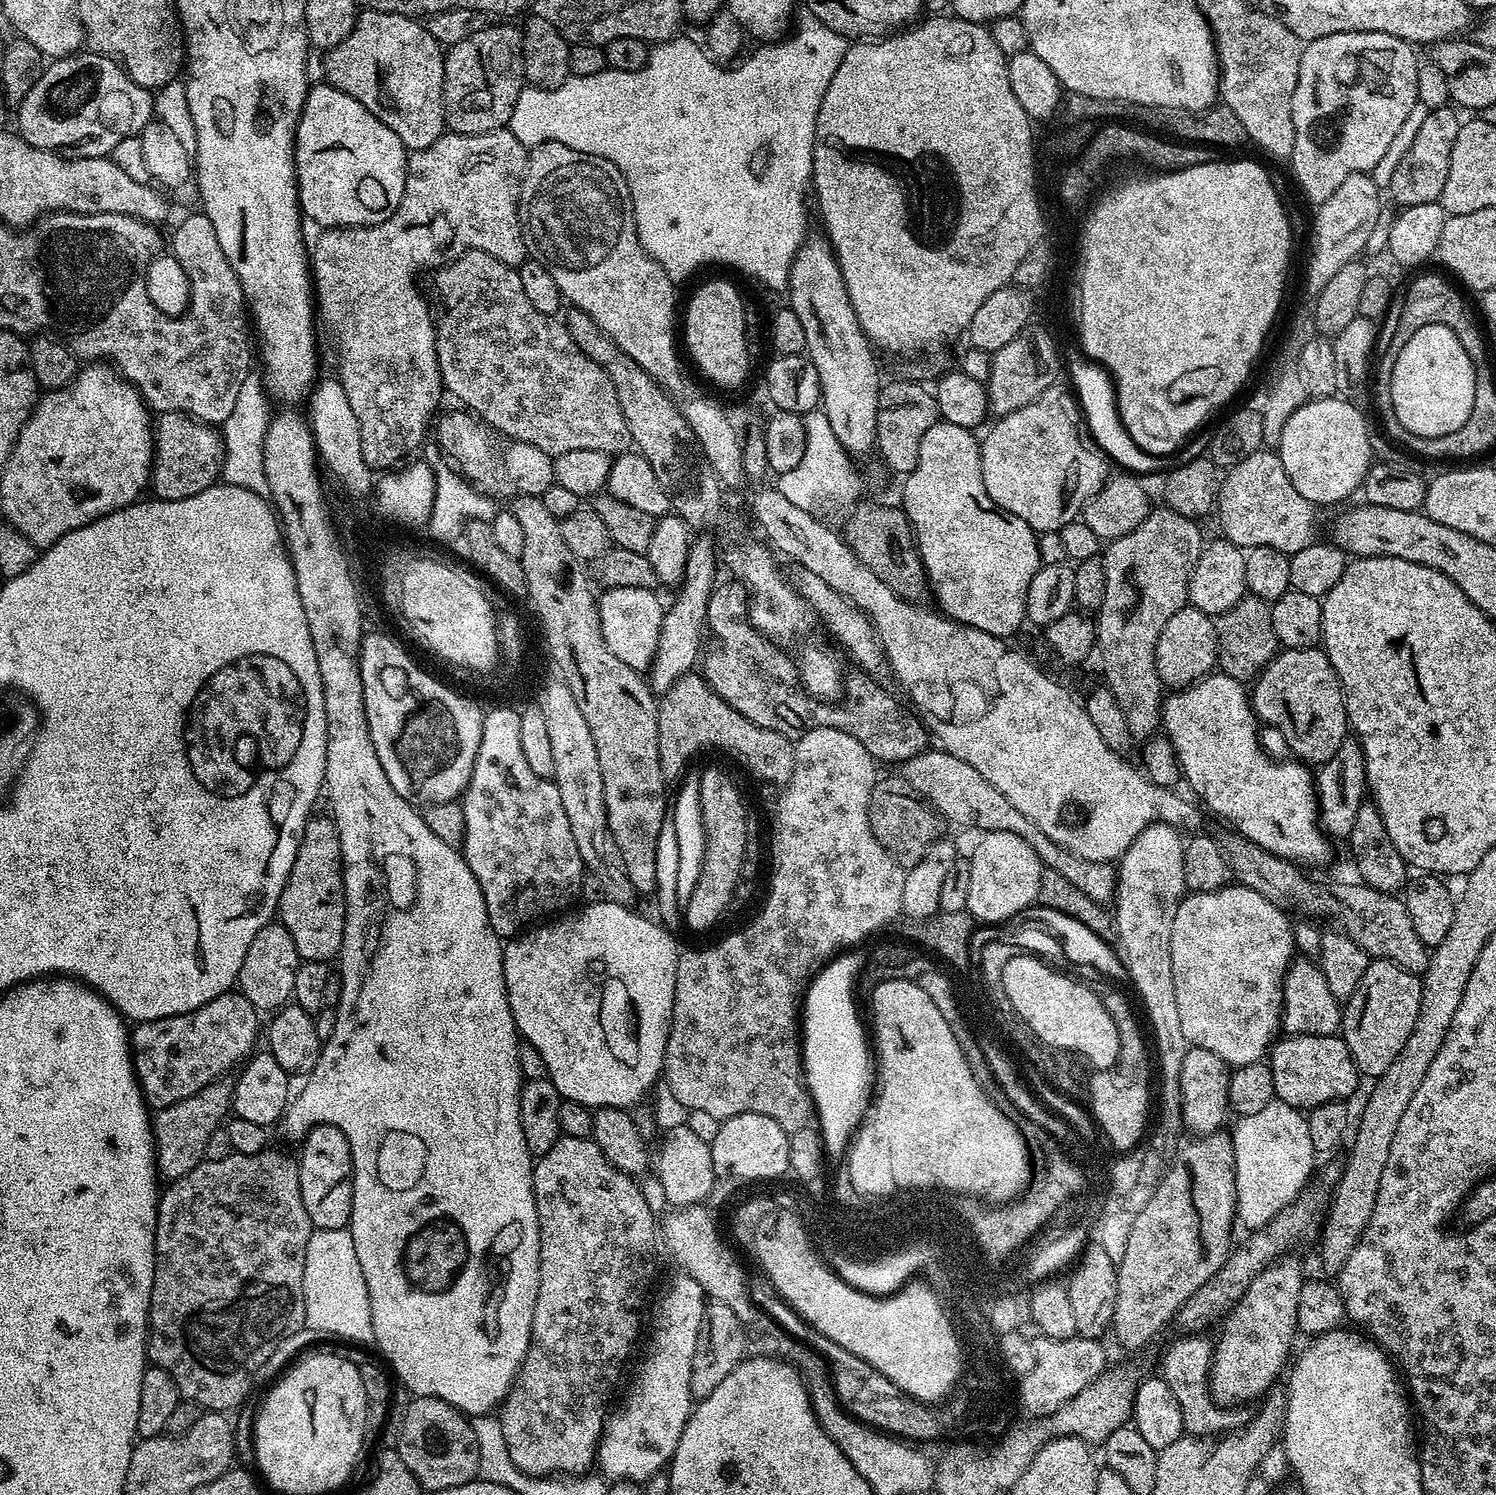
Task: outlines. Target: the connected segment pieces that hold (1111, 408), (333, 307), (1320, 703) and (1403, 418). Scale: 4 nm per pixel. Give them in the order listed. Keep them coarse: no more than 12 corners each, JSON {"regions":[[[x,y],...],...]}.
{"regions":[[[1083,354],[1066,376],[1088,430],[1109,461],[1154,474],[1130,438],[1111,376]],[[448,130],[398,210],[310,248],[364,462],[399,465],[440,395],[419,272],[526,259],[529,149]],[[1323,647],[1284,648],[1250,688],[1309,766],[1350,735]],[[1453,330],[1411,335],[1390,378],[1394,414],[1421,440],[1474,410],[1472,359]]]}

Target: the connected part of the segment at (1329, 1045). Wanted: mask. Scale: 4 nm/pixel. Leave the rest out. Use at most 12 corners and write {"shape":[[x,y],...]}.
{"shape":[[1343,1035],[1277,1039],[1275,1099],[1311,1110],[1362,1083]]}

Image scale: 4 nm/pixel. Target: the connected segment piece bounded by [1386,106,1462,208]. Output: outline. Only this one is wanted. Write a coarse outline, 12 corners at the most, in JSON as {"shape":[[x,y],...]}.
{"shape":[[1461,113],[1426,114],[1386,189],[1393,205],[1439,201]]}

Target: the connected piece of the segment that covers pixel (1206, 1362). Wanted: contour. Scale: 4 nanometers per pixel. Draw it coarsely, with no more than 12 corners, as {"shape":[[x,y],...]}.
{"shape":[[1184,1334],[1164,1352],[1162,1378],[1185,1433],[1244,1429],[1248,1406],[1217,1402],[1208,1386],[1213,1341]]}

